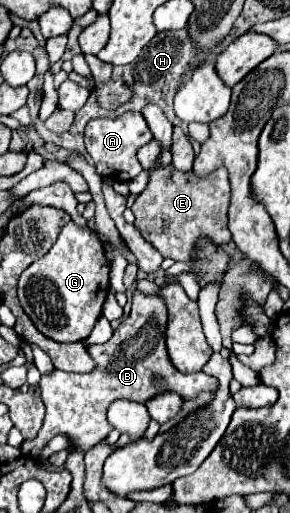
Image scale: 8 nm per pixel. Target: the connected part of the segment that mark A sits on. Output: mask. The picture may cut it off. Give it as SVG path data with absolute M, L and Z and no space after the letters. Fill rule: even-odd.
M124 112L118 118L100 116L100 118L90 120L86 124L84 140L86 140L86 150L94 160L94 168L98 176L106 176L106 178L120 180L120 182L130 182L142 172L142 166L138 162L138 150L140 146L152 140L152 134L140 112Z

